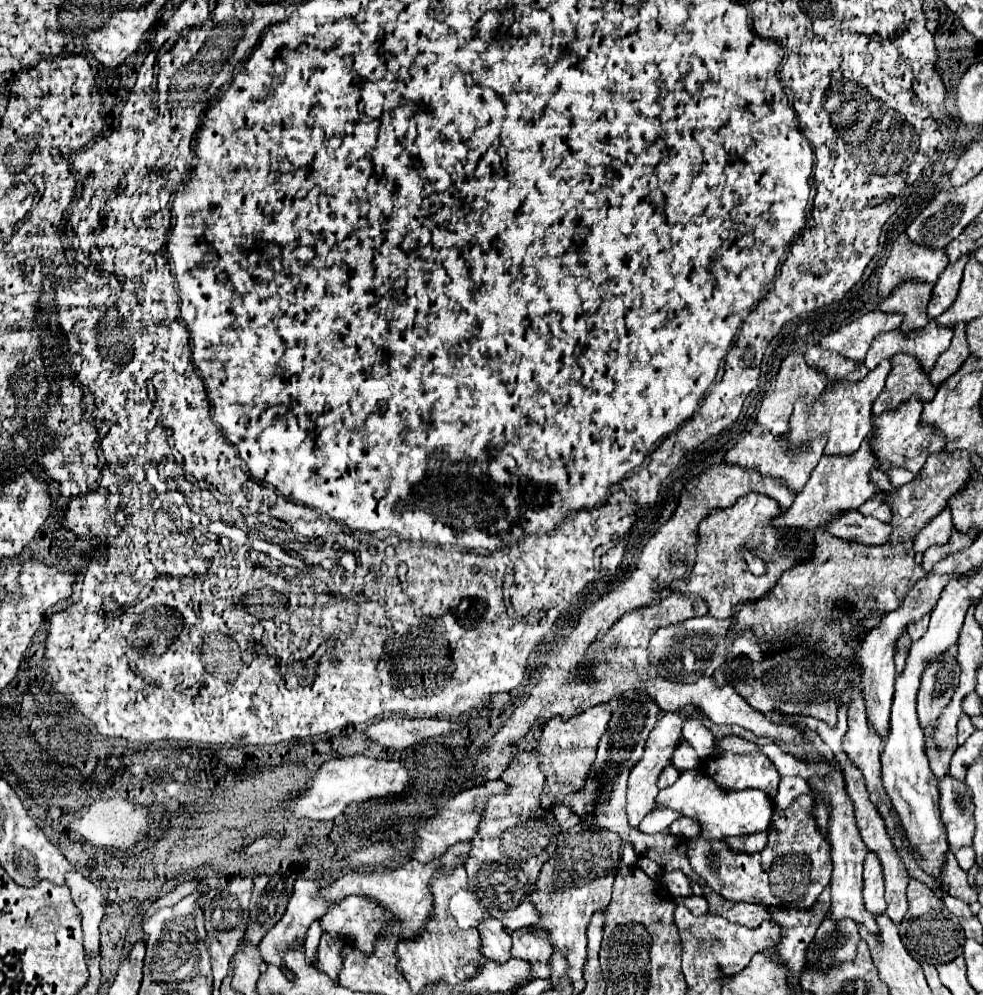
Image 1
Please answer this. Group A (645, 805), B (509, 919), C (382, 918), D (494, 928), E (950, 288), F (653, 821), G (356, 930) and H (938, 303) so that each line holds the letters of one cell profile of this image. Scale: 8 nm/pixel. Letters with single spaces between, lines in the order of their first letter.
A
B
C G
D
E H
F

